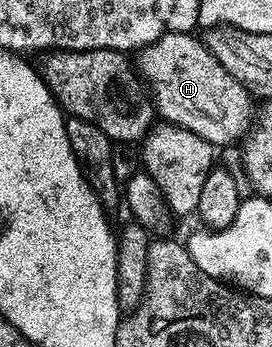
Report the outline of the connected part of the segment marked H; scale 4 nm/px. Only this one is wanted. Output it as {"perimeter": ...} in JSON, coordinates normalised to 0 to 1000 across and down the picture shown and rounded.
{"perimeter":[[[710,95],[599,101],[500,156],[496,187],[559,277],[574,334],[596,352],[673,366],[761,401],[790,424],[842,418],[853,406],[882,409],[934,357],[934,277],[897,256],[879,231],[864,228],[816,182],[805,182],[735,104],[724,110]]]}

